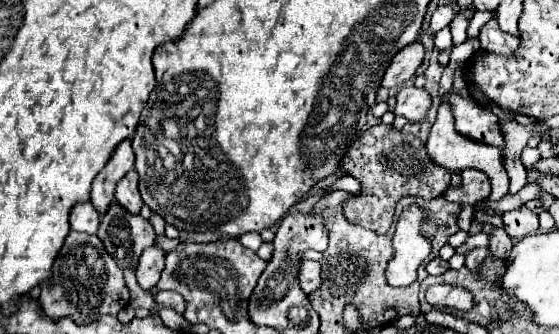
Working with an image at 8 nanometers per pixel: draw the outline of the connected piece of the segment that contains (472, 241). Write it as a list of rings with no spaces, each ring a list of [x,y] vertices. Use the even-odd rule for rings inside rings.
[[[479,232],[479,234],[473,234],[467,238],[467,242],[463,246],[455,248],[456,253],[465,255],[469,250],[473,248],[485,247],[489,244],[489,236],[485,232]]]

